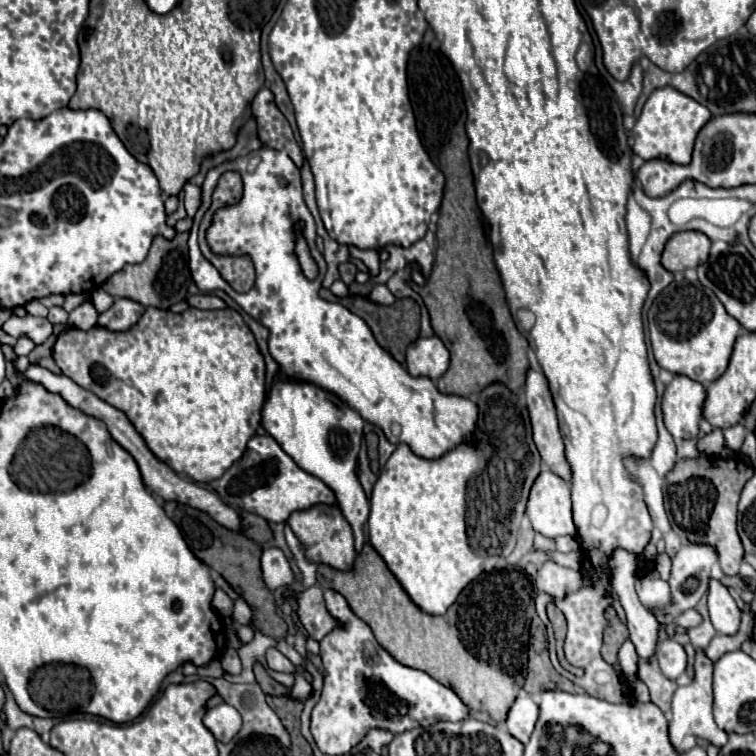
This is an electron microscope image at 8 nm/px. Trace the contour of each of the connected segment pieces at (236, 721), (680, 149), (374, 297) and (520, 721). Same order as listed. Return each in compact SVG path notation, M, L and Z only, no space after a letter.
M221 703L217 707L207 709L207 713L203 717L203 723L213 733L213 737L217 741L225 743L225 741L231 741L239 733L241 715L235 707L227 705L227 703Z
M661 87L651 93L647 103L643 105L643 111L631 131L633 135L633 151L649 159L667 159L679 165L687 165L691 161L693 141L699 133L699 129L711 119L709 109L705 109L701 103L697 103L693 97L677 91L675 87Z
M375 285L369 297L371 297L371 301L381 303L381 305L393 305L395 303L395 295L385 285Z
M519 697L509 709L505 725L515 739L527 743L533 733L535 721L537 721L537 703L531 697Z

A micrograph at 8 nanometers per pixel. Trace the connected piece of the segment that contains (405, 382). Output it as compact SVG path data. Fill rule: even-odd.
M261 147L245 157L225 161L225 163L209 169L205 175L205 181L201 185L201 207L199 207L201 215L207 211L207 207L211 203L211 193L213 193L213 187L217 185L219 175L227 169L235 169L241 173L243 195L237 203L225 205L215 211L213 221L211 221L207 235L205 235L207 245L211 247L211 251L215 255L249 255L251 257L251 261L255 265L255 273L257 273L255 287L251 291L247 291L245 295L231 297L231 299L245 313L249 313L255 321L259 321L261 325L265 325L269 329L269 351L271 351L273 359L281 365L283 373L287 373L289 377L299 375L305 381L313 381L315 385L333 391L349 407L359 411L365 421L381 427L389 443L393 443L393 445L405 443L419 457L425 457L425 459L441 457L441 453L445 453L445 449L453 449L453 445L457 445L457 441L465 441L465 437L471 437L471 433L475 431L475 423L477 423L477 405L475 403L471 403L465 397L439 393L439 389L433 385L433 381L429 377L411 377L407 373L407 369L403 369L401 363L397 363L389 355L389 351L379 347L371 329L367 327L367 323L361 317L357 317L355 313L351 313L343 305L329 303L319 297L327 264L317 249L316 223L313 215L309 213L305 201L303 201L301 173L299 173L299 167L291 161L291 157L283 151L275 151L271 147ZM255 155L261 157L261 163L257 165L257 169L253 173L247 173L249 159ZM299 221L303 221L303 237L311 249L311 255L315 257L315 261L319 265L319 277L315 281L309 281L303 275L299 261L297 261L297 255L295 255L295 243L297 243L295 225Z

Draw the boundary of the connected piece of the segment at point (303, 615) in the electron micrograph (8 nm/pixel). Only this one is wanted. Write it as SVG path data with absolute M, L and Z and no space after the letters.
M313 585L299 593L299 619L303 627L307 629L309 637L321 641L325 635L329 635L335 627L341 623L327 611L323 601L323 589L319 585Z

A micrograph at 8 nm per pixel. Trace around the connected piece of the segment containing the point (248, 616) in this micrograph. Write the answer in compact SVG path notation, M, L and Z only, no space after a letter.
M237 599L237 601L235 601L233 619L235 619L239 625L251 625L253 613L251 613L251 607L249 607L249 605L247 605L243 599Z

